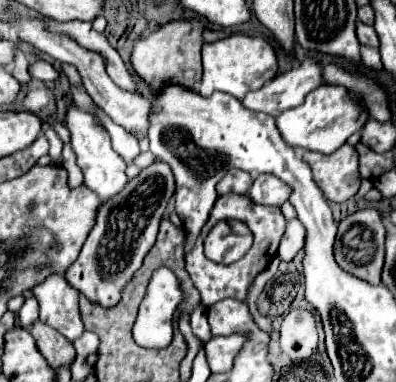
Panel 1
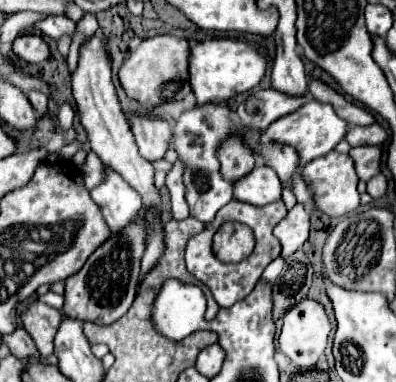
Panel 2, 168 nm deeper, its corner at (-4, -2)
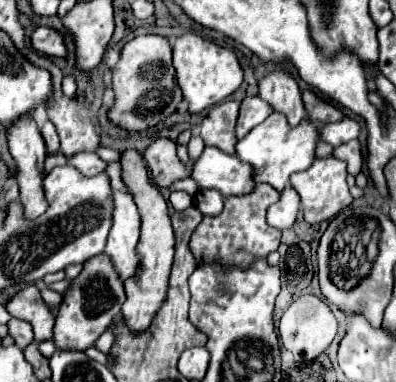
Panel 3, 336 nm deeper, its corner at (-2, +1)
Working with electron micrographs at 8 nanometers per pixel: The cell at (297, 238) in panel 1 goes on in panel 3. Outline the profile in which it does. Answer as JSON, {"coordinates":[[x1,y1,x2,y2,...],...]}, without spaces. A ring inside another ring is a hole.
{"coordinates":[[286,186,280,192,280,200,268,208,266,218,268,218,270,226,284,230,284,228,294,226,298,212,300,212,300,196,294,192,292,186]]}

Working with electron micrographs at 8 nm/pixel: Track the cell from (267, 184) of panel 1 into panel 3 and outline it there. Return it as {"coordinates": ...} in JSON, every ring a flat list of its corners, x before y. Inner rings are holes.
{"coordinates":[[206,146,200,158,194,160,192,178,200,188,216,188,224,196,248,194,256,186,250,164,240,164,236,156,214,146]]}

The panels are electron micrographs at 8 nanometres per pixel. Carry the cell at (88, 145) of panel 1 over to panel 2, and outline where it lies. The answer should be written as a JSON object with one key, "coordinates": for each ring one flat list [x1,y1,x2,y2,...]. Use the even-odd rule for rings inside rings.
{"coordinates":[[108,165,104,167,106,167,106,177,102,179,100,185,90,189,90,195,102,209,104,221,108,223,112,233,118,233,130,221,134,221,138,211,142,209,140,193,132,185,124,183,124,179,120,179,120,175,112,171,112,167]]}

